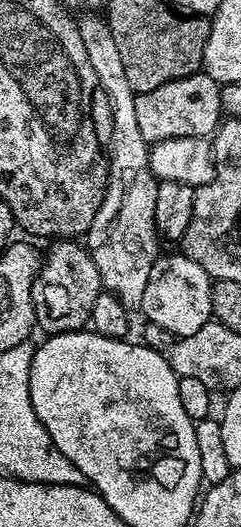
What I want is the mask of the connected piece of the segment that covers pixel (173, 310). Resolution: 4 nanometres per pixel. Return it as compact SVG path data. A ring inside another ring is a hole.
M189 256L163 257L162 263L149 276L145 296L141 300L139 311L144 312L144 320L154 326L163 326L175 336L198 334L202 326L213 319L212 315L212 286L213 279L202 270L202 266Z

